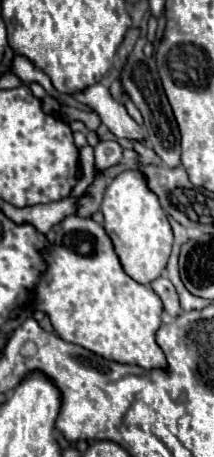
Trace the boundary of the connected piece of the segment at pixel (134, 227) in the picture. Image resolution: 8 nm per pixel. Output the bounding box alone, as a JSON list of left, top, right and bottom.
[100,169,172,285]

